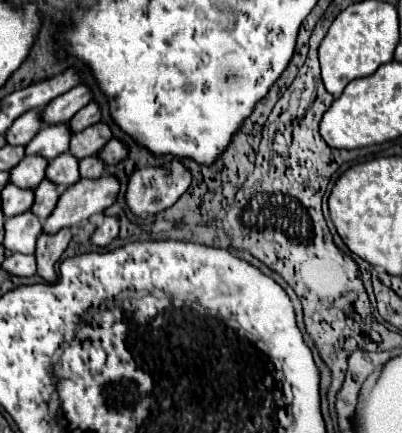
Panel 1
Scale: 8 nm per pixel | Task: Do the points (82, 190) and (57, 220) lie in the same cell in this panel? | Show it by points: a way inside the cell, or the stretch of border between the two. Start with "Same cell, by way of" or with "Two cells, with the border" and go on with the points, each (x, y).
Same cell, by way of (66, 204)

